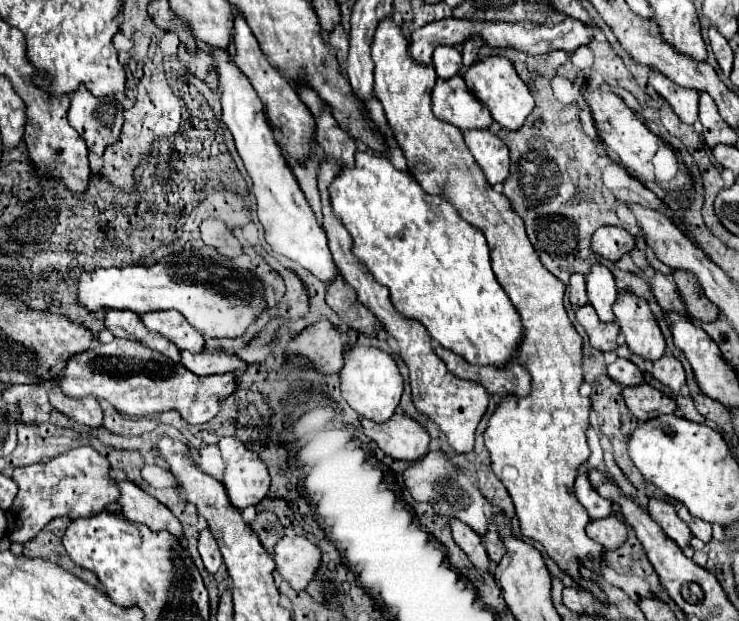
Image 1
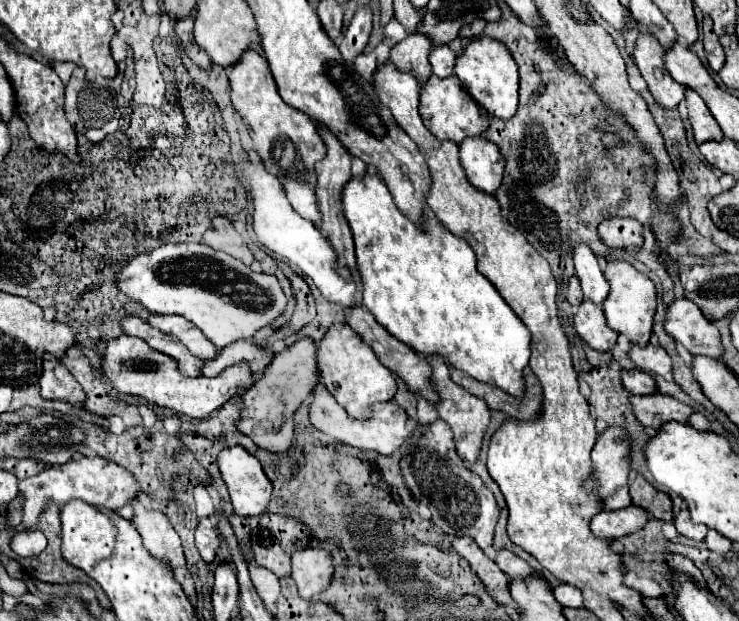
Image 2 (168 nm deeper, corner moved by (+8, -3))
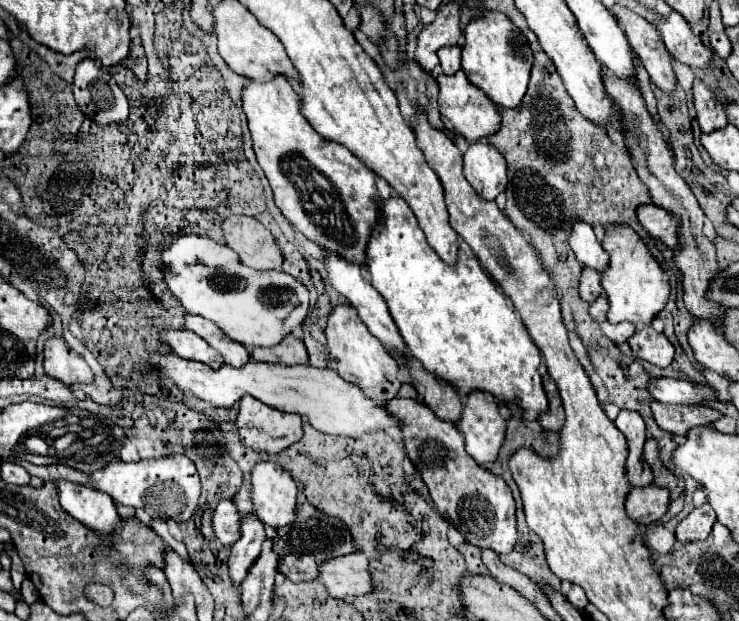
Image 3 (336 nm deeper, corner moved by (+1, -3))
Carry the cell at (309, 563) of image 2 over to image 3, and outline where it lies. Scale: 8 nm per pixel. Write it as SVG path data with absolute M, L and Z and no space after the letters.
M351 553L345 557L335 557L319 567L319 579L337 599L349 599L367 595L375 591L369 573L369 559L365 553Z

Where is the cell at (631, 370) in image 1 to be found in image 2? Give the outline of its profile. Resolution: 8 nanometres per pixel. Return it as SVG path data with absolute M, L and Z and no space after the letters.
M630 369L630 371L622 371L620 375L620 381L624 385L624 389L632 395L648 395L648 393L654 393L656 391L656 385L654 385L654 379L640 371L640 369Z

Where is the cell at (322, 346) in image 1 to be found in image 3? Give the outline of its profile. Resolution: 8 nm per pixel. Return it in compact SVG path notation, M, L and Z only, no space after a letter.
M245 395L240 400L239 415L237 415L235 423L237 423L237 429L239 429L239 439L245 447L251 447L255 451L265 451L269 455L281 453L283 449L287 449L289 445L297 443L303 437L299 415L273 409L273 407L269 407L269 405L251 397L251 395Z

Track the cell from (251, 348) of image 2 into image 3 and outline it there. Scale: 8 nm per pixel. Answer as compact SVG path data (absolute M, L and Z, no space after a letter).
M287 335L279 345L275 347L255 347L253 349L253 359L263 361L263 363L285 363L285 365L295 365L295 363L307 363L307 349L303 341L295 335Z

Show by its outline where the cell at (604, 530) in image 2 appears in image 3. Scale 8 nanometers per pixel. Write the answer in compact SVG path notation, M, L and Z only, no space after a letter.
M655 483L643 487L643 491L631 491L627 495L627 515L641 525L657 523L669 507L669 491L655 487Z

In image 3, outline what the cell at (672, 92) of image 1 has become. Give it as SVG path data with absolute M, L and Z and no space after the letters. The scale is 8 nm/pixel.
M613 5L611 13L619 19L623 25L623 31L639 55L643 67L651 75L651 81L661 89L661 91L673 91L675 89L675 73L671 67L671 55L661 43L661 37L649 21L645 21L641 15L633 13L631 9L623 5Z

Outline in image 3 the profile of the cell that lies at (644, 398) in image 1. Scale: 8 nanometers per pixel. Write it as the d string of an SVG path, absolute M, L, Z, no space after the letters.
M659 401L651 403L653 417L657 425L673 435L687 435L691 427L699 425L711 425L721 417L719 411L707 407L707 405L663 405Z

